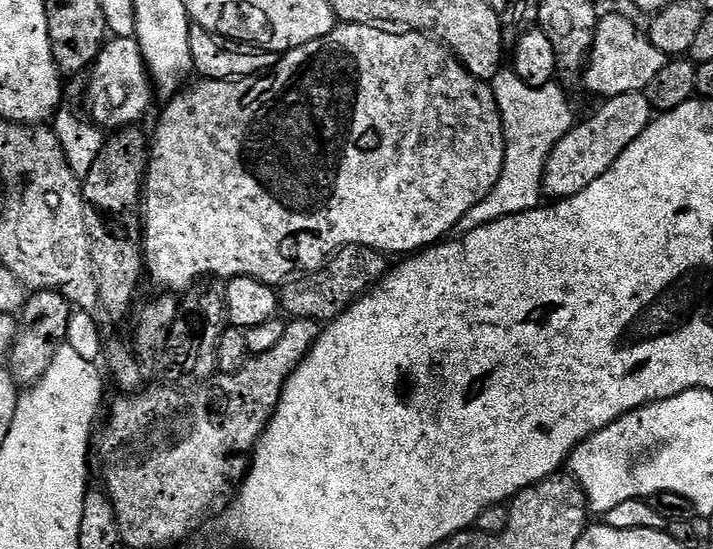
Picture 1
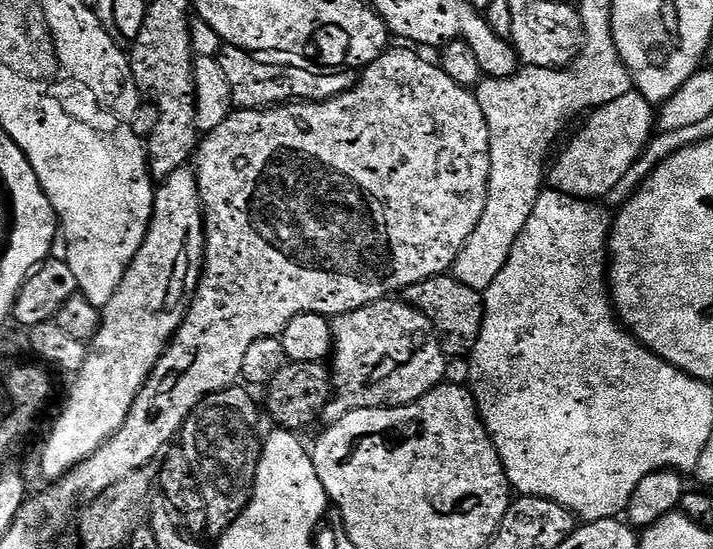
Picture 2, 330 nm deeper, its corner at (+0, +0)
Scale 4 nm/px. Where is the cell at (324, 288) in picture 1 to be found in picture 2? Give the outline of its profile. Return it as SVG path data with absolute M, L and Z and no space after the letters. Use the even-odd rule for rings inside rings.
M445 274L431 276L405 288L402 296L412 307L424 312L426 318L430 318L430 322L435 326L437 332L443 334L445 356L464 358L471 353L484 321L484 298L481 293L470 290L470 286L458 282L455 276Z

